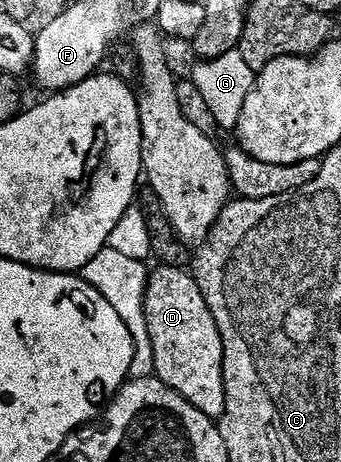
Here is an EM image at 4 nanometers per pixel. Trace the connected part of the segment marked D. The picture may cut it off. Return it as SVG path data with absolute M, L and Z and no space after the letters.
M155 266L146 280L146 320L148 333L152 337L152 353L154 354L154 375L164 381L180 397L188 401L188 405L196 405L200 413L218 421L226 412L226 394L224 393L224 369L222 358L224 349L220 341L220 329L216 329L216 321L208 309L208 301L204 301L204 293L200 293L200 285L196 285L193 274L180 267Z

